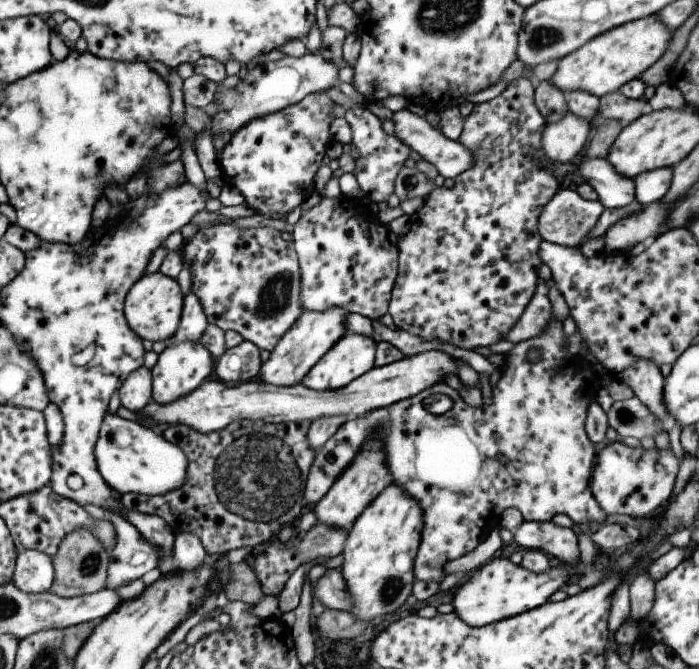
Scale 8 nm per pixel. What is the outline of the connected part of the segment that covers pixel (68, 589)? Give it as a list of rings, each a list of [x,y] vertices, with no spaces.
[[[86,528],[74,530],[72,534],[64,537],[56,554],[52,557],[54,580],[49,591],[61,597],[70,598],[106,589],[108,565],[109,554],[106,548],[96,540],[96,536]]]

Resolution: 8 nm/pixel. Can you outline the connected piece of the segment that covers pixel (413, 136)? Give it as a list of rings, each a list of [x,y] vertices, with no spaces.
[[[405,108],[394,113],[392,116],[394,123],[394,135],[402,138],[404,144],[409,145],[411,149],[416,150],[418,154],[430,162],[432,166],[436,166],[439,172],[439,180],[446,178],[455,178],[462,172],[470,170],[470,166],[475,163],[474,156],[470,154],[470,150],[460,142],[460,140],[449,139],[440,129],[434,129],[425,117],[420,117],[416,113]]]

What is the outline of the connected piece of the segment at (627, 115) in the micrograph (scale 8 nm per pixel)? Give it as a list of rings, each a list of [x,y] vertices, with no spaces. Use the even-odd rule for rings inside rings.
[[[619,90],[599,98],[598,113],[600,112],[606,120],[614,119],[627,124],[652,111],[651,104],[644,98],[629,99]]]

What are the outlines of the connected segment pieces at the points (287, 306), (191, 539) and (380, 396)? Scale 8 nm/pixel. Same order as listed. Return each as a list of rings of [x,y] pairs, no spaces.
[[[230,224],[211,226],[200,229],[200,232],[196,232],[196,236],[192,240],[185,242],[181,247],[181,256],[186,258],[186,262],[190,266],[191,288],[194,290],[194,294],[198,296],[198,300],[200,300],[200,304],[204,308],[209,324],[219,326],[223,331],[238,332],[244,341],[252,342],[260,350],[267,350],[271,353],[276,348],[278,342],[280,342],[280,338],[292,328],[294,322],[304,312],[302,298],[300,298],[300,294],[302,294],[302,274],[300,274],[298,255],[296,254],[296,250],[294,250],[293,241],[284,241],[280,230],[268,226],[248,229],[238,228],[236,225]]]
[[[190,530],[175,534],[173,557],[179,571],[194,572],[194,568],[198,570],[198,566],[204,564],[205,555],[201,540],[196,534]]]
[[[442,350],[424,351],[383,367],[374,367],[366,374],[350,381],[348,386],[326,392],[310,390],[300,383],[290,387],[274,386],[258,378],[236,385],[228,385],[220,380],[204,381],[194,392],[170,404],[158,404],[156,400],[151,400],[140,412],[136,412],[142,417],[137,423],[153,430],[182,424],[202,434],[208,434],[226,428],[234,420],[244,419],[266,424],[315,421],[330,416],[346,416],[350,420],[356,420],[373,410],[418,396],[418,392],[424,392],[426,388],[445,382],[446,374],[457,376],[454,362],[456,359]]]

